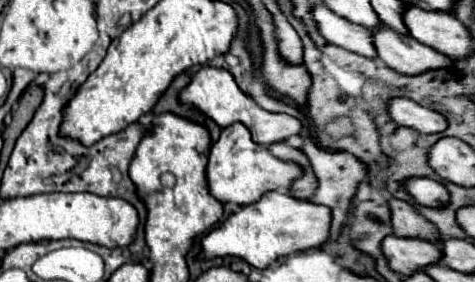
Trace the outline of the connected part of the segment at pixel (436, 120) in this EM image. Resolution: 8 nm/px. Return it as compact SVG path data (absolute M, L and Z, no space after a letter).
M392 97L386 109L394 123L402 127L412 127L420 133L440 133L444 131L444 125L448 125L444 117L440 117L440 113L424 109L422 105L416 105L406 97Z

